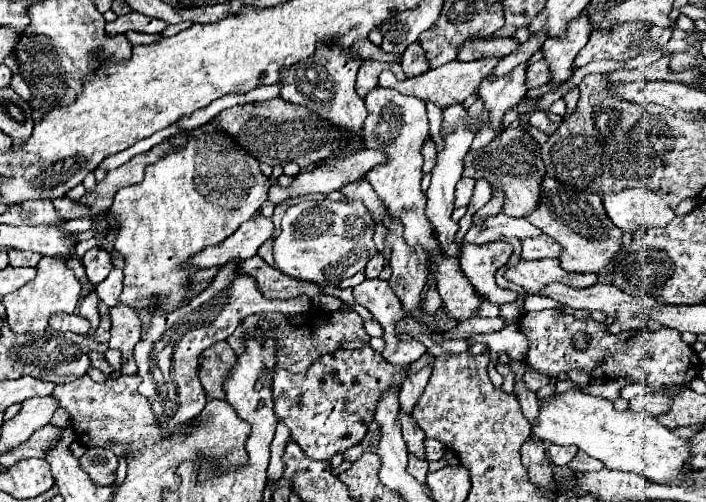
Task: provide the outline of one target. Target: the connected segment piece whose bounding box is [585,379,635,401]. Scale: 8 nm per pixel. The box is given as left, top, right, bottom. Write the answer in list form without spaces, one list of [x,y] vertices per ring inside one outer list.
[[[609,379],[607,383],[603,385],[591,385],[589,389],[585,389],[587,393],[591,395],[597,395],[597,397],[603,397],[603,399],[609,399],[609,401],[615,401],[617,397],[621,397],[621,389],[629,383],[635,383],[631,379]]]

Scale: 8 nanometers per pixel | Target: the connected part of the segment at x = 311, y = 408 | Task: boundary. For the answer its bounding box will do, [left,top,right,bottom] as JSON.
[273,345,411,461]

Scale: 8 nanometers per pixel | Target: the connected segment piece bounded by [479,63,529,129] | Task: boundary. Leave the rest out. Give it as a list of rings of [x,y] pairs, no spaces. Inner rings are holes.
[[[529,63],[517,65],[511,73],[497,77],[497,79],[487,79],[479,87],[479,97],[483,99],[485,107],[491,109],[491,127],[499,129],[501,119],[507,113],[515,101],[521,101],[527,93],[525,87],[525,69]]]

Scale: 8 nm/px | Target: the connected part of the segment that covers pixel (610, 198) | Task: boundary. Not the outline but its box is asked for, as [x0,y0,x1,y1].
[599,189,675,231]

